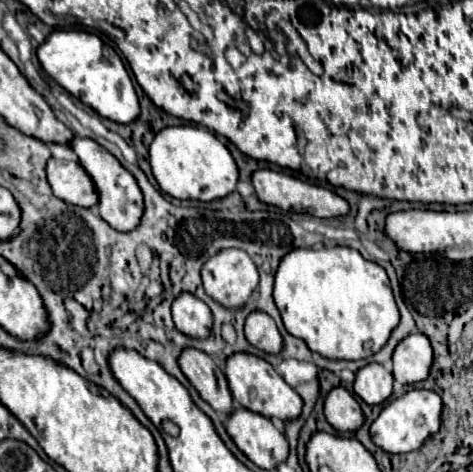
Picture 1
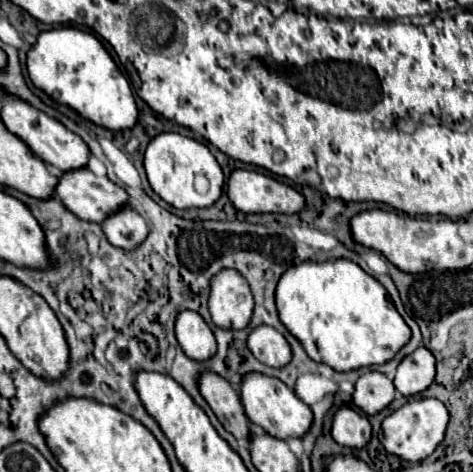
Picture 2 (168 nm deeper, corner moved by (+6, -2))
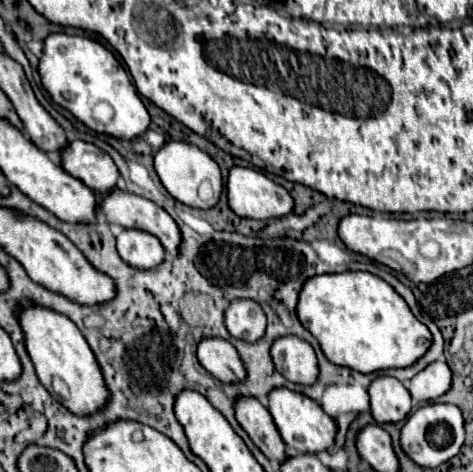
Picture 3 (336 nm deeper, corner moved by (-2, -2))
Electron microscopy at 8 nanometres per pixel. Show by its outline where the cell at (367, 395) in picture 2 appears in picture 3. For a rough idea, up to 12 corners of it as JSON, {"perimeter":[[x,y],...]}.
{"perimeter":[[376,377],[368,387],[372,417],[396,423],[412,407],[396,377]]}

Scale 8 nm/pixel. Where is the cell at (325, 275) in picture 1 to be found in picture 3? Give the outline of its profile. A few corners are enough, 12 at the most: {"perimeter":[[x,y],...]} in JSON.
{"perimeter":[[366,271],[310,277],[296,315],[334,365],[408,367],[428,327]]}

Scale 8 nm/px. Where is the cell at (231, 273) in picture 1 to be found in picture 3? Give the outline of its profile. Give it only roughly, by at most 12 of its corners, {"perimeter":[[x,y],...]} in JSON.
{"perimeter":[[252,299],[224,311],[232,337],[252,343],[264,335],[266,315]]}

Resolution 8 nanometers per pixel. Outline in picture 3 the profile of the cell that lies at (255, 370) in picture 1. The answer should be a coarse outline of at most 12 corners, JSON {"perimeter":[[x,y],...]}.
{"perimeter":[[274,387],[268,411],[298,453],[324,451],[336,423],[296,391]]}

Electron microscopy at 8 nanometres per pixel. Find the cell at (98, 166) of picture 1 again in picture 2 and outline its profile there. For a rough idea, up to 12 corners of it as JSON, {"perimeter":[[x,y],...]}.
{"perimeter":[[134,205],[102,223],[108,241],[124,251],[148,237]]}

